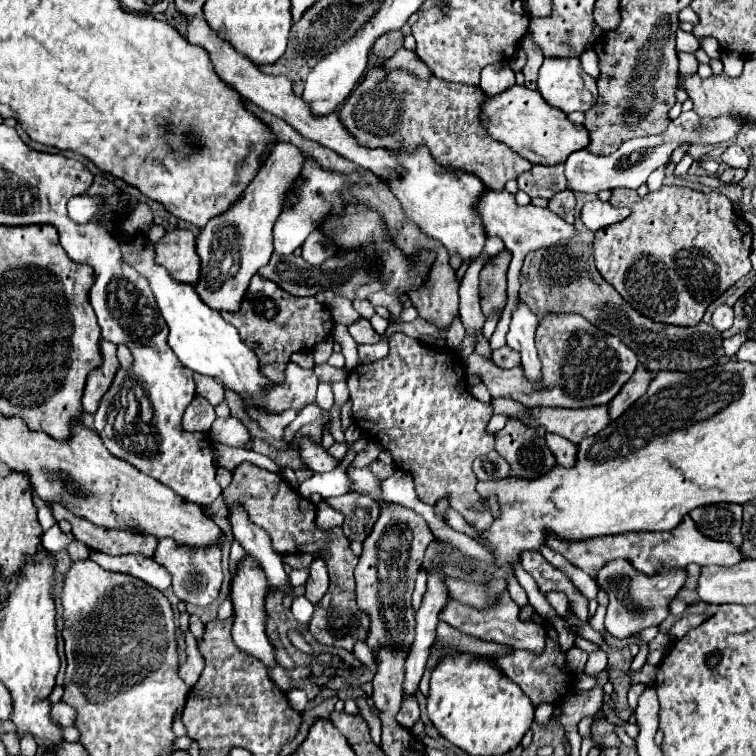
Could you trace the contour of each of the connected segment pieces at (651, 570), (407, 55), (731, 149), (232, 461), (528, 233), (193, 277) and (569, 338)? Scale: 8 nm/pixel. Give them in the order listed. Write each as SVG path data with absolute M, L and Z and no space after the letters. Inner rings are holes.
M686 516L682 524L678 524L670 532L630 532L622 536L600 536L594 540L584 540L582 544L562 544L562 540L554 540L554 536L550 536L548 548L560 552L568 562L582 568L592 580L596 580L600 568L604 568L610 560L618 560L618 558L628 560L638 572L646 576L654 576L660 568L686 568L692 562L698 566L708 566L708 564L732 566L742 560L740 548L736 548L732 542L718 542L706 538L696 530L696 524L690 516Z
M400 48L392 58L384 60L382 62L382 68L386 72L392 72L392 70L406 70L410 72L412 76L416 76L418 80L428 80L432 76L432 70L422 64L422 60L414 54L414 52L408 52L406 48Z
M728 146L722 152L720 160L726 166L732 166L732 168L748 168L748 156L746 156L746 152L740 146Z
M214 444L214 458L216 458L216 464L222 466L222 468L228 468L228 470L234 470L240 462L248 460L260 468L266 468L266 470L272 470L276 474L282 474L282 468L272 462L268 456L262 456L254 450L246 450L246 448L228 448L228 446L222 446L222 444Z
M486 190L486 196L482 196L482 204L478 204L478 212L480 212L480 216L482 216L486 234L488 234L488 236L500 236L500 238L504 240L506 248L514 254L507 272L507 303L496 329L489 340L492 351L494 351L506 344L506 334L512 316L512 306L518 301L518 288L520 288L518 274L520 274L524 256L526 256L528 252L532 252L532 250L548 250L548 248L552 248L552 246L558 244L558 242L566 244L568 240L574 238L576 228L574 228L572 224L568 224L566 220L562 220L558 214L554 214L554 212L548 210L548 208L538 208L538 206L532 206L532 204L528 204L528 206L518 206L518 204L514 202L514 196L508 194L506 190L502 190L502 192Z
M172 230L156 244L156 262L178 282L196 284L200 278L200 256L190 230Z
M550 312L542 316L536 328L536 348L542 362L542 378L536 384L526 380L522 366L488 372L488 360L478 354L470 354L464 368L468 374L478 374L490 388L490 394L494 390L494 396L520 398L520 404L528 408L584 408L608 404L638 364L634 350L622 344L618 336L594 328L584 316L574 312Z

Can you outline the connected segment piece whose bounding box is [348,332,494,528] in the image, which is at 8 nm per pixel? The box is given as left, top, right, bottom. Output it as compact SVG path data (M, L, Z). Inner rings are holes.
M396 332L390 338L390 352L386 358L366 364L358 364L348 374L348 390L350 390L350 402L352 402L352 416L354 422L364 430L366 434L366 420L380 426L380 434L376 440L384 444L384 448L392 454L394 464L410 472L414 478L414 488L418 498L424 504L436 504L440 498L450 496L450 506L462 514L468 522L472 522L476 528L488 528L492 524L492 514L488 508L488 502L476 494L476 476L472 472L472 462L476 456L490 452L494 448L494 436L486 432L488 420L492 418L490 404L484 404L476 400L468 388L466 388L466 376L462 370L462 360L452 350L430 350L416 338L410 338L402 332ZM482 502L482 510L478 512L474 504Z

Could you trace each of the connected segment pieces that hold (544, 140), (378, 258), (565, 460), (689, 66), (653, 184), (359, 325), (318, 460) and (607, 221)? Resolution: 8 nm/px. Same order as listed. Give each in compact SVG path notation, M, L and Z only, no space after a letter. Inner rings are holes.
M510 86L508 90L488 96L480 110L480 120L494 140L508 144L520 156L530 160L532 164L560 164L572 152L588 146L590 138L584 126L576 126L568 120L568 116L550 106L538 90L528 90L526 86ZM558 158L558 160L556 160Z
M372 242L342 250L340 254L322 262L320 266L306 264L302 256L294 256L294 254L284 256L274 252L270 262L262 266L258 274L268 280L274 280L282 290L290 292L292 296L314 296L320 290L334 290L334 294L342 294L348 300L368 298L370 294L384 290L390 282L390 276L382 274L382 250Z
M546 434L546 444L548 444L548 448L552 450L552 454L554 454L554 458L556 458L556 462L560 464L560 466L566 466L566 468L570 468L570 466L574 466L574 460L576 460L576 446L570 442L570 440L566 440L566 438L562 438L562 436L558 436L558 434Z
M678 52L678 58L680 78L688 78L688 76L696 74L696 68L698 68L699 63L696 62L694 54Z
M661 166L650 174L647 179L647 186L649 191L656 191L663 185L665 178L665 166Z
M358 318L354 324L350 324L348 332L358 344L376 344L376 342L380 342L380 334L374 332L374 328L370 326L370 322L366 318Z
M304 438L300 442L300 456L304 460L304 464L308 464L314 472L326 472L326 470L332 470L338 462L334 458L328 456L328 452L320 446L320 444L314 444L310 442L308 438Z
M592 200L592 202L584 204L580 218L588 230L596 232L598 228L604 228L604 226L610 226L610 224L616 224L616 222L628 218L628 214L630 214L628 208L614 208L608 202Z

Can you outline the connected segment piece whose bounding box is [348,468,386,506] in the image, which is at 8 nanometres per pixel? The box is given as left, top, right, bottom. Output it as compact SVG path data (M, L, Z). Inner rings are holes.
M348 468L348 476L350 476L350 480L352 480L352 490L354 490L354 492L362 492L362 494L372 496L380 506L386 504L386 500L382 500L380 494L378 494L378 484L380 484L380 480L374 478L374 474L372 474L368 468L360 468L360 470Z

